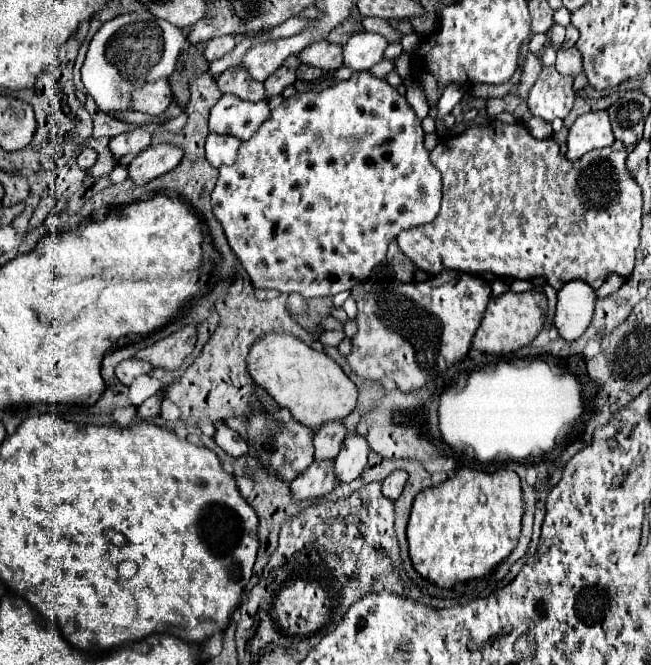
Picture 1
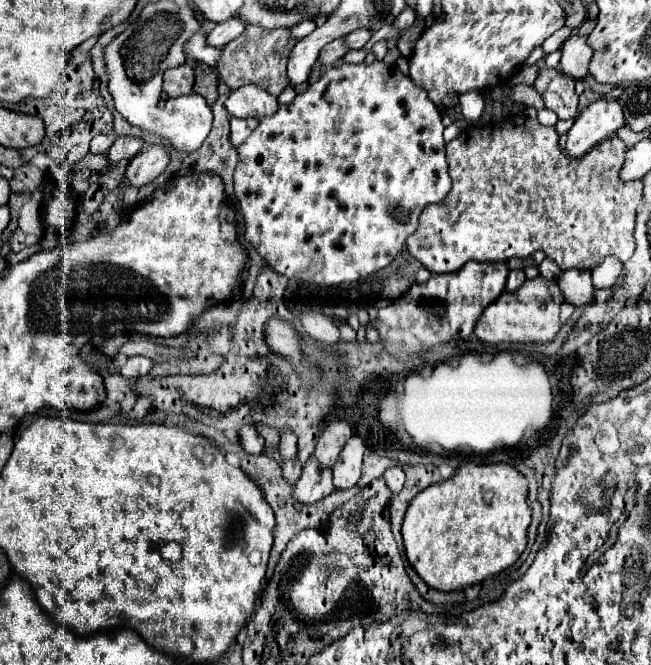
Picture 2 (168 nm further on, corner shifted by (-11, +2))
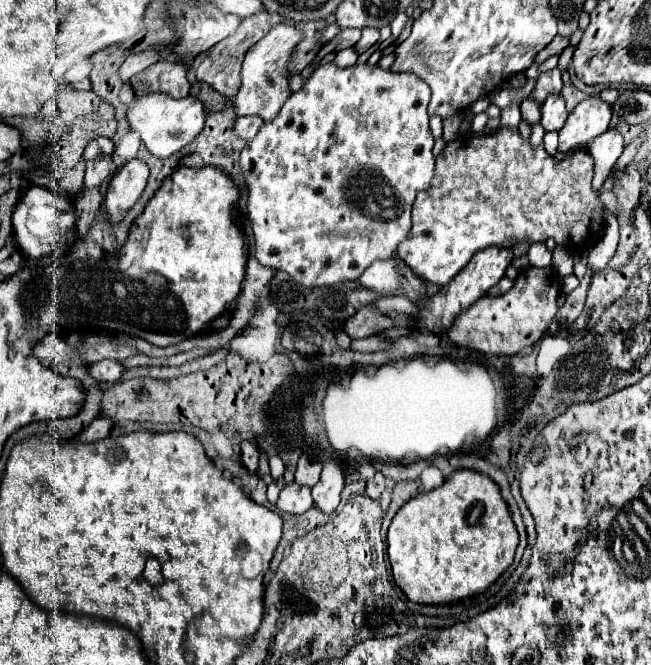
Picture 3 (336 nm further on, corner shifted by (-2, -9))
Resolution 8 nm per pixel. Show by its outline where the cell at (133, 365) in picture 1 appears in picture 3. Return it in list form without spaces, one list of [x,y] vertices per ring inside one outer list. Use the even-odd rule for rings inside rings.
[[[99,361],[89,365],[89,371],[91,371],[91,377],[95,377],[99,383],[117,383],[121,381],[125,367],[117,361]]]

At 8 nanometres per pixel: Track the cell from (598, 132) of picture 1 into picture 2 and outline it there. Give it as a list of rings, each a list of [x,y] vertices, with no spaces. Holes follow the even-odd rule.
[[[598,98],[576,116],[574,126],[568,130],[566,152],[572,158],[580,158],[584,152],[588,152],[588,148],[610,138],[622,126],[624,114],[620,104],[616,100]]]

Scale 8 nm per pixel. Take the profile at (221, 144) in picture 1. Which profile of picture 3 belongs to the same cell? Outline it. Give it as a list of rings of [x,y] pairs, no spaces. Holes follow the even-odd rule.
[[[249,115],[249,117],[239,117],[239,119],[235,121],[233,131],[235,131],[235,135],[239,135],[239,139],[251,141],[251,139],[257,135],[257,131],[259,131],[261,125],[263,125],[263,121],[261,121],[259,117],[253,117],[253,115]]]

